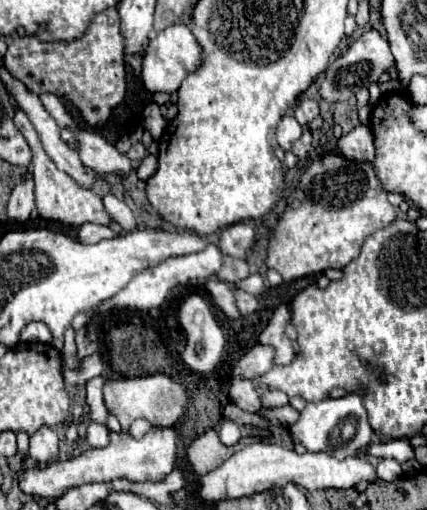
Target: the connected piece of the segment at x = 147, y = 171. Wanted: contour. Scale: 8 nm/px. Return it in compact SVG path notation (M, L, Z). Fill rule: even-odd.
M155 156L143 158L143 160L139 162L139 166L137 166L137 176L139 176L139 180L151 178L151 176L155 174L155 168L157 168L157 158L155 158Z

